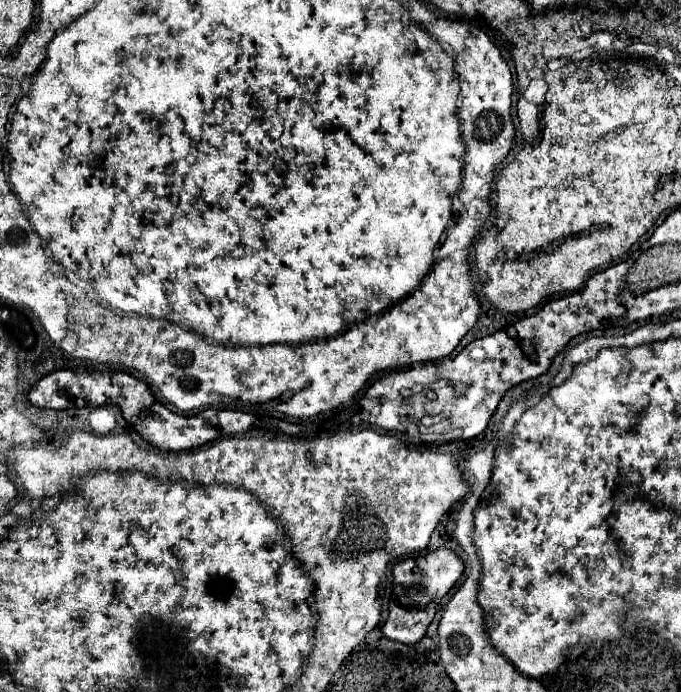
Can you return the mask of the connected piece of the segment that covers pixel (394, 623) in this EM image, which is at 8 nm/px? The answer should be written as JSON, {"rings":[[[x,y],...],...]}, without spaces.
{"rings":[[[438,548],[422,560],[424,562],[414,562],[414,558],[408,558],[396,562],[392,568],[394,590],[390,600],[390,616],[382,626],[382,632],[386,634],[386,638],[402,644],[416,644],[426,634],[428,624],[434,620],[438,602],[448,594],[448,590],[458,582],[464,572],[464,562],[456,556],[456,552],[448,548]]]}

